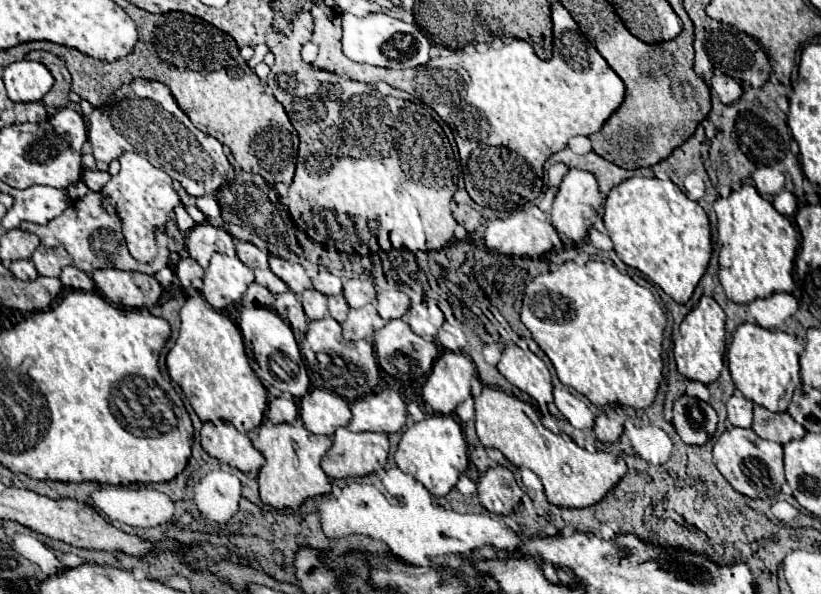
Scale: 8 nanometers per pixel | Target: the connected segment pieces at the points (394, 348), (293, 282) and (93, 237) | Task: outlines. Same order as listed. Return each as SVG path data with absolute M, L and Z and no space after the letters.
M390 320L384 328L380 328L374 334L374 350L376 350L380 368L400 380L416 380L416 378L426 376L438 356L436 344L414 334L404 320Z
M270 256L270 270L282 278L292 292L302 292L306 288L312 286L310 278L306 276L306 270L300 266L300 264L290 264L288 260L284 258L278 258L278 256Z
M90 190L84 198L80 198L78 202L72 202L60 216L50 220L46 226L26 222L26 224L20 224L20 228L34 232L40 238L40 242L48 248L64 246L68 254L74 258L74 266L86 274L92 274L98 268L120 268L120 270L138 270L138 272L154 274L152 266L146 266L146 264L142 266L134 262L134 258L130 256L122 236L120 218L104 208L100 192Z

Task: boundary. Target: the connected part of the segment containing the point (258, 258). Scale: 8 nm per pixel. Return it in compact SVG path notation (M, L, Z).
M236 240L236 256L248 266L248 268L262 268L266 270L268 268L268 252L256 248L254 244L250 242L240 242Z

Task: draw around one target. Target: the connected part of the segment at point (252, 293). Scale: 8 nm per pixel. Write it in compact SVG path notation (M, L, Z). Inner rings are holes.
M252 282L242 298L242 304L250 304L250 306L272 306L274 304L274 294L270 290L266 290L264 286Z

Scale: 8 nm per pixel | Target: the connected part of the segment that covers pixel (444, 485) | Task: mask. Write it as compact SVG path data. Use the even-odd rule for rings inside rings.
M434 414L424 418L422 422L412 424L398 444L398 450L394 454L396 466L412 474L418 482L426 486L426 490L432 496L446 496L458 482L460 474L468 468L468 454L466 454L466 440L462 436L460 424L452 416Z

